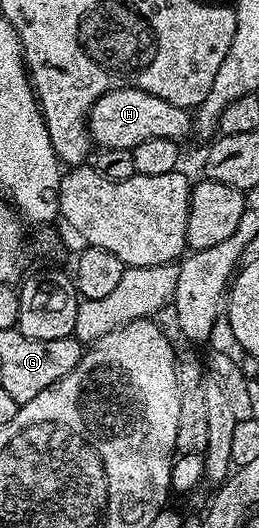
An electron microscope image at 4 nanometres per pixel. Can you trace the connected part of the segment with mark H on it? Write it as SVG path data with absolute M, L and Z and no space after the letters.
M116 89L100 97L91 107L87 133L92 144L101 149L134 149L139 143L147 143L147 139L180 142L181 137L190 136L192 127L190 110L167 103L167 99L159 99L147 91Z

